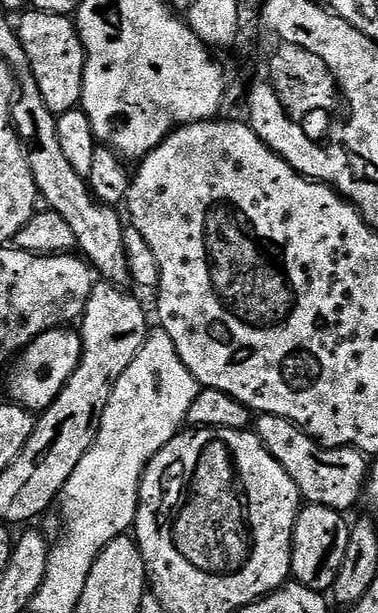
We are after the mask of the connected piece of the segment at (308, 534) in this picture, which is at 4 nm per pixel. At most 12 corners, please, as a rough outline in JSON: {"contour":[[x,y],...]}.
{"contour":[[325,505],[300,506],[294,582],[330,592],[351,529]]}

